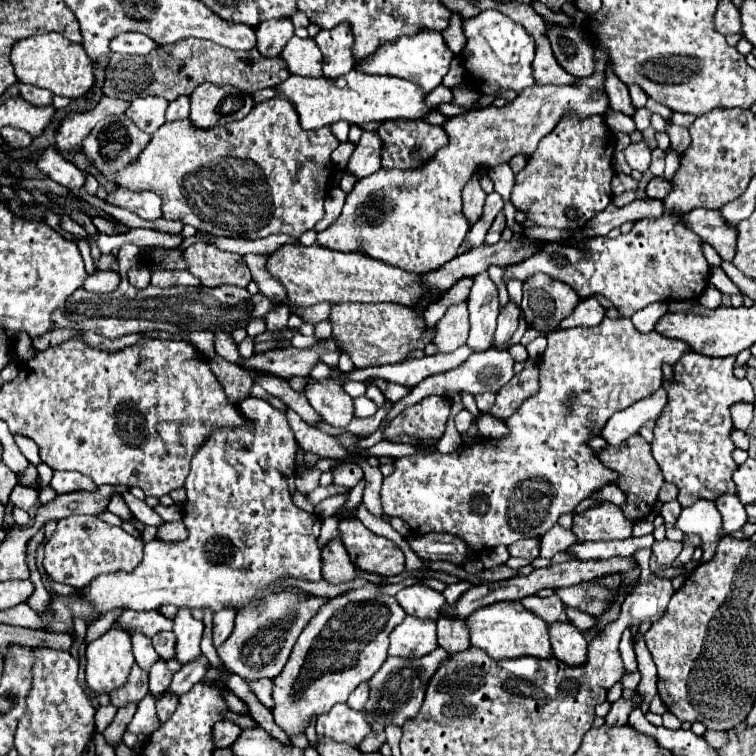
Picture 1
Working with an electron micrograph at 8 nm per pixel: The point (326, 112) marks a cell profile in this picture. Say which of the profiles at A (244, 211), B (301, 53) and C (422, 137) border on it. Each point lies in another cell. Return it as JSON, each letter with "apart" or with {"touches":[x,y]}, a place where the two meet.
{"A":{"touches":[298,115]},"B":{"touches":[306,76]},"C":{"touches":[404,118]}}

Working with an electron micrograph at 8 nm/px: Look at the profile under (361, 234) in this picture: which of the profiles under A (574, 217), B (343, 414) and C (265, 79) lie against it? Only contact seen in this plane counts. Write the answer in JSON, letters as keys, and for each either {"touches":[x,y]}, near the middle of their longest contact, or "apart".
{"A":{"touches":[560,121]},"B":"apart","C":"apart"}

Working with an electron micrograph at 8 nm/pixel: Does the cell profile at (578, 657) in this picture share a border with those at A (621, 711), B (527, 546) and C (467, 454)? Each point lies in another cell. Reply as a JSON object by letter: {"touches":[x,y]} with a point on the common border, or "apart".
{"A":"apart","B":"apart","C":"apart"}

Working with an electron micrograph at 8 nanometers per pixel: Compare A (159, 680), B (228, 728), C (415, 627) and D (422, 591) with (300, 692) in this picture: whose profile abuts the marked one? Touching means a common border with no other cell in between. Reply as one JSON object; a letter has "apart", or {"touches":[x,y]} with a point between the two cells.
{"A":"apart","B":"apart","C":{"touches":[389,634]},"D":{"touches":[400,605]}}

